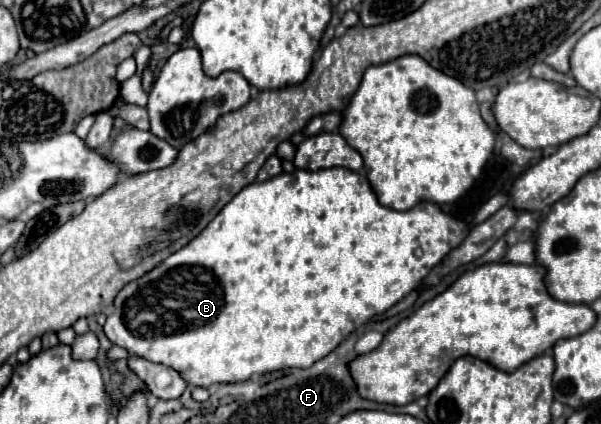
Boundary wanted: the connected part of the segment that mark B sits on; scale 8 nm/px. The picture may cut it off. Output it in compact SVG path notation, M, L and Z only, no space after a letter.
M325 168L325 170L295 170L291 174L283 172L265 182L253 182L245 186L239 194L227 202L221 212L207 224L207 228L187 242L181 250L169 254L159 266L155 266L145 276L129 282L113 302L113 312L107 316L103 326L105 336L125 348L129 354L141 356L149 362L169 366L181 374L181 378L191 386L209 388L213 384L233 384L245 382L253 374L269 374L283 368L309 368L313 362L321 360L329 352L333 352L353 330L367 324L373 316L389 310L401 298L405 298L415 286L419 286L419 278L427 276L431 266L439 264L453 250L453 228L455 242L461 238L461 232L469 232L467 226L447 214L443 214L435 204L421 202L411 210L397 212L387 206L381 206L377 194L373 192L367 176L363 172L353 172L347 168Z

